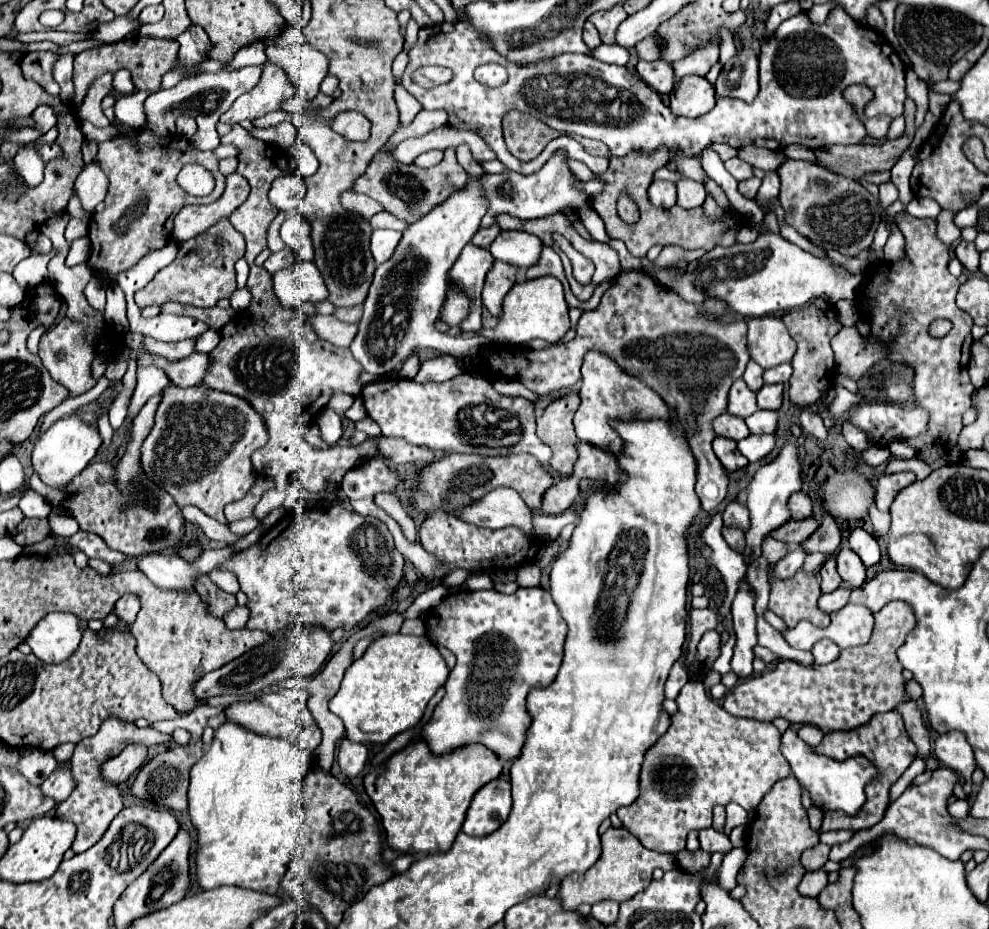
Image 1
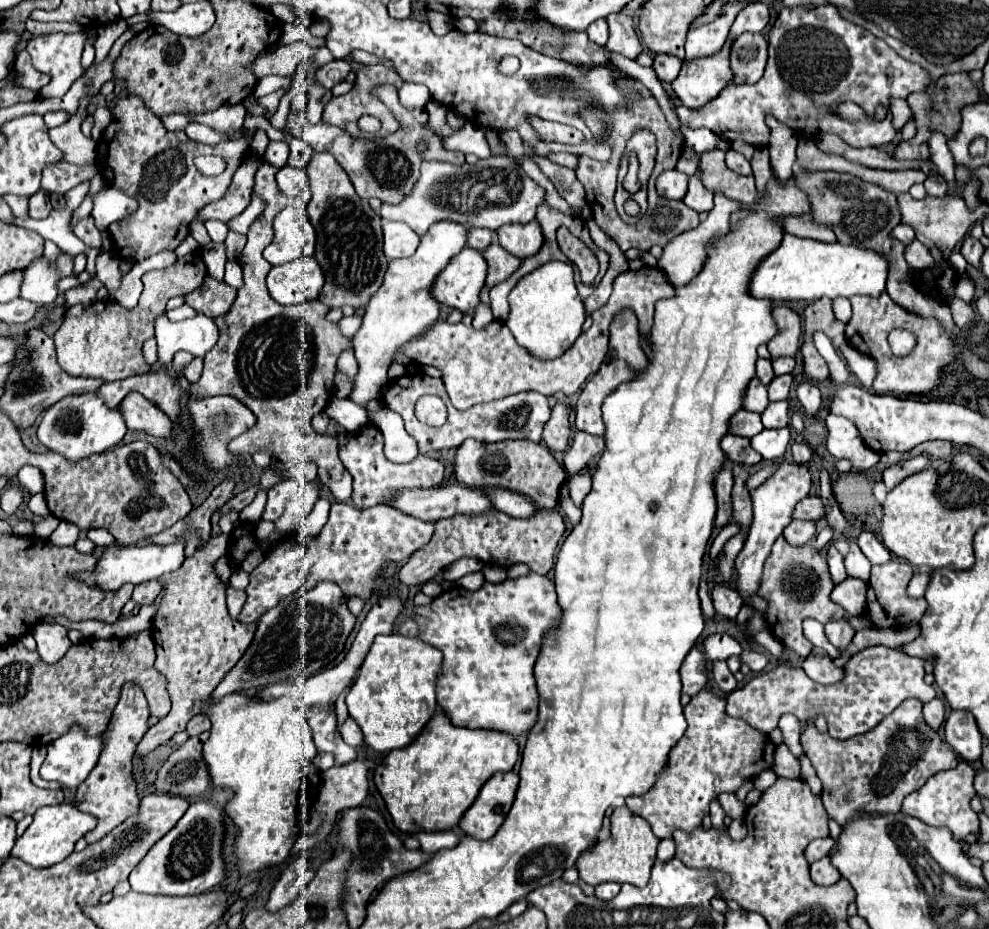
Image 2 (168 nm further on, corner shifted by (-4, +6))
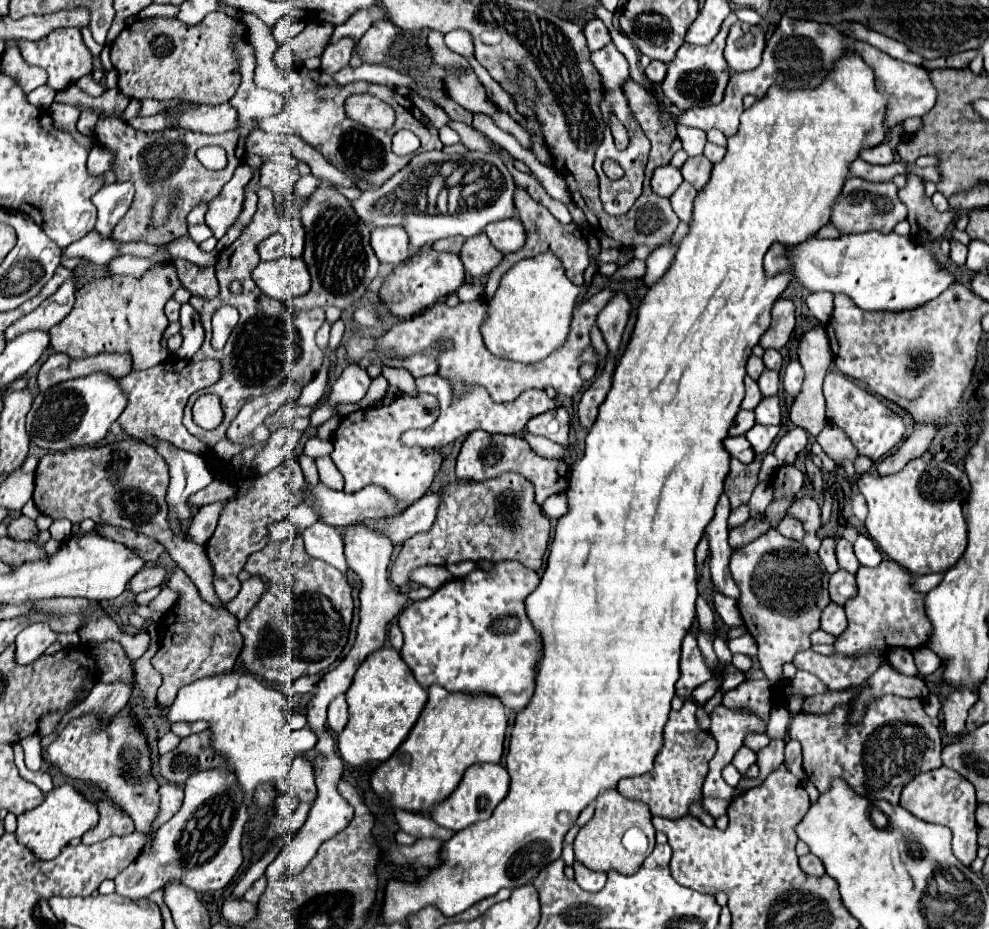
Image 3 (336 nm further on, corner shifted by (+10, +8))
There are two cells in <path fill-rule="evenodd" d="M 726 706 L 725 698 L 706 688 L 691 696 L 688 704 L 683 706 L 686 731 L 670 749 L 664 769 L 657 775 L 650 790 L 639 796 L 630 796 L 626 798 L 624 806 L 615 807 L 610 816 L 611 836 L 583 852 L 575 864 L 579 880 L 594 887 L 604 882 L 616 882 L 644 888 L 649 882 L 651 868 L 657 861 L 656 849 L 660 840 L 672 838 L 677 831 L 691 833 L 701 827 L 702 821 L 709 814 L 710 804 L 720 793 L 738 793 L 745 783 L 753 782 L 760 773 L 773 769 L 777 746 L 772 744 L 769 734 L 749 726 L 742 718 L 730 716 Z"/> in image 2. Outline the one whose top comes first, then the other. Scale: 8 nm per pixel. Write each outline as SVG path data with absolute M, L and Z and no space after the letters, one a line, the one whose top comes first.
M708 689L699 690L683 706L687 723L684 736L670 749L664 769L650 790L626 798L630 812L644 818L658 841L672 838L674 832L691 833L701 827L710 804L720 793L738 793L745 783L773 769L776 747L769 734L749 726L742 718L726 712L727 700Z
M626 805L615 807L611 815L611 836L583 852L575 864L579 880L594 887L604 882L616 882L644 888L649 882L651 868L657 861L658 838L652 833L648 822L632 814Z

